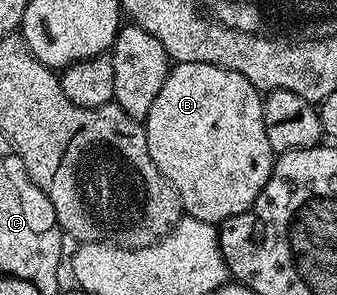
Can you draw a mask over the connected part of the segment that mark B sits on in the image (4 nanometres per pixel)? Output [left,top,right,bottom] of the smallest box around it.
[145,64,273,224]

